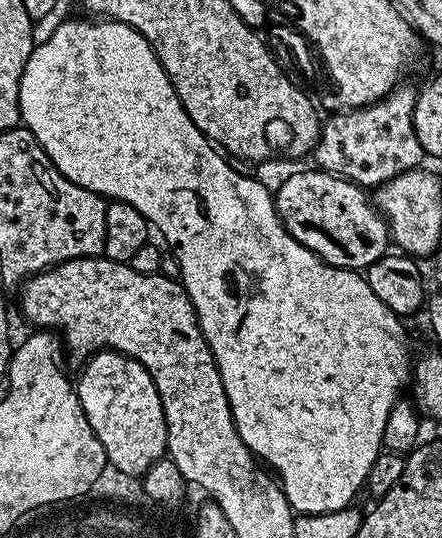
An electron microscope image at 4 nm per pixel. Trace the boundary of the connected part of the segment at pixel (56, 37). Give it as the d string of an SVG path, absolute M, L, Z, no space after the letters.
M89 20L93 21L65 21L54 27L53 34L42 45L41 42L34 44L23 71L23 79L19 83L19 107L24 128L33 132L53 166L64 177L71 179L71 183L106 199L131 203L131 207L142 213L156 232L157 229L161 232L160 240L166 246L170 245L168 248L178 261L179 280L185 286L193 310L197 312L197 322L213 353L213 362L219 367L223 391L227 391L227 403L231 407L239 439L243 439L254 458L262 462L265 460L281 476L280 488L285 490L285 497L294 514L330 513L350 508L354 504L353 496L360 489L362 492L363 486L368 482L369 472L377 461L377 455L382 452L383 427L387 427L387 415L399 400L400 393L397 392L409 369L409 345L405 342L406 322L375 296L375 291L371 291L360 272L336 269L334 265L319 260L285 230L273 202L274 194L248 172L236 173L213 142L203 136L199 127L195 127L167 71L163 71L151 43L147 43L147 39L139 35L139 31L122 21Z

